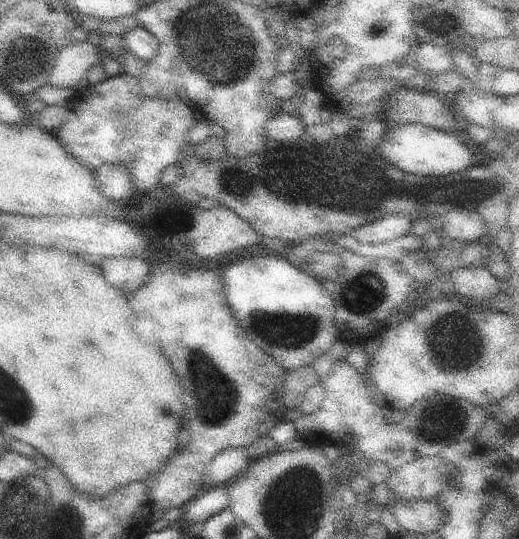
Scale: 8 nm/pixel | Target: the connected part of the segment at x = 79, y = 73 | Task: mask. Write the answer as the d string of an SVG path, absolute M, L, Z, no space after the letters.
M75 38L61 48L48 82L57 88L76 88L78 82L89 74L93 64L101 60L102 55L103 52L91 42Z

